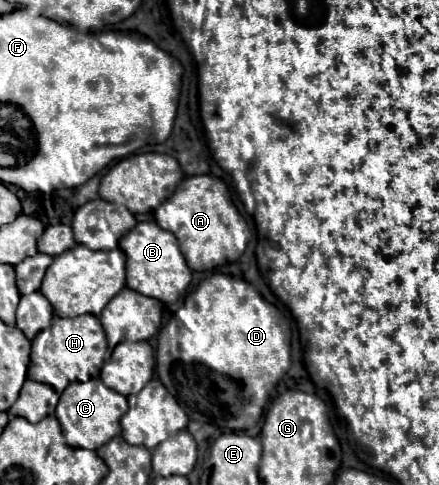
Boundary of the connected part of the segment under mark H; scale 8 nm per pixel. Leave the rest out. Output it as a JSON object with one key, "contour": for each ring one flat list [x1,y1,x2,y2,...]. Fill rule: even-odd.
{"contour":[[79,315,79,317,53,317,51,327,41,331,31,341,31,363,27,369,27,379,47,383,57,393,73,381,89,381,99,377,99,371,105,363,107,355,107,339,105,331,95,315]]}

